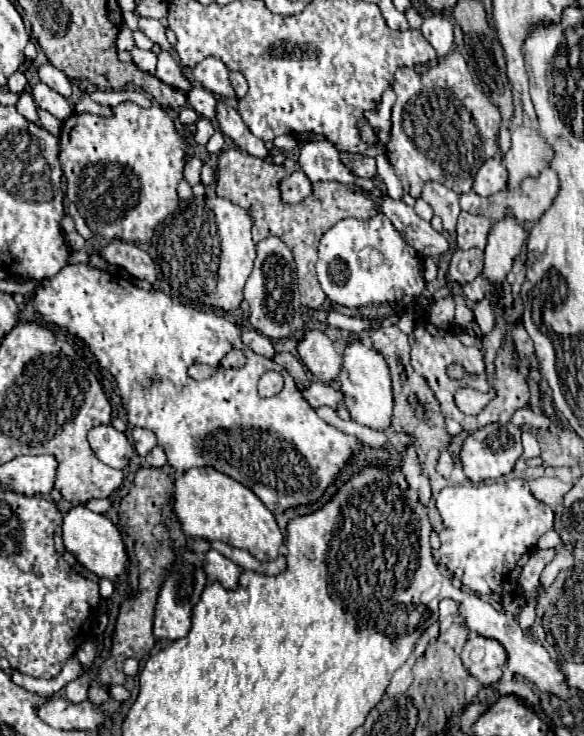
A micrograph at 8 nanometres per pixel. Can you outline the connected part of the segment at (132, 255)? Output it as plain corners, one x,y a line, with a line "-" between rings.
112,240
110,244
106,244
100,250
100,256
112,266
120,266
120,268
128,270
138,280
146,280
150,284
156,282
156,264
136,244
128,244
128,242
122,242
122,240

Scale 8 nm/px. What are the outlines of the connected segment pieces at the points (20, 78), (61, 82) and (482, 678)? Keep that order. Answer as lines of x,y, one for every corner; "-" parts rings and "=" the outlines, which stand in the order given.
14,72
8,78
8,90
10,92
22,92
26,88
26,76
22,72
=
46,62
46,64
42,64
40,68
38,68
38,74
40,74
40,80
44,82
44,84
48,84
50,88
54,88
56,92
60,92
62,96
66,96
66,98
70,98
70,94
72,94
72,90
70,90
70,80
66,78
66,74
62,72
62,70
58,70
56,66
52,66
50,62
=
470,634
464,650
462,664
470,676
474,676
482,686
496,686
502,678
502,666
506,662
506,652
500,642

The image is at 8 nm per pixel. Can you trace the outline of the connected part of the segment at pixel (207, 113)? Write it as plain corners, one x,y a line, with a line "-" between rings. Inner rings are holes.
192,84
192,88
188,90
188,104
202,116
202,118
208,118
208,120
216,120
216,106
218,106
218,100
214,98
214,94
206,88
202,88
200,84

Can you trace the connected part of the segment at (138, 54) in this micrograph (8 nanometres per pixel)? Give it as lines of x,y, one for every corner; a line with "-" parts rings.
134,48
130,54
132,54
132,60
134,60
134,64
136,64
140,70
144,70
144,72
150,72
150,74
154,74
154,72
156,72
156,56
154,56
154,52
150,52
150,50
140,50
140,48

